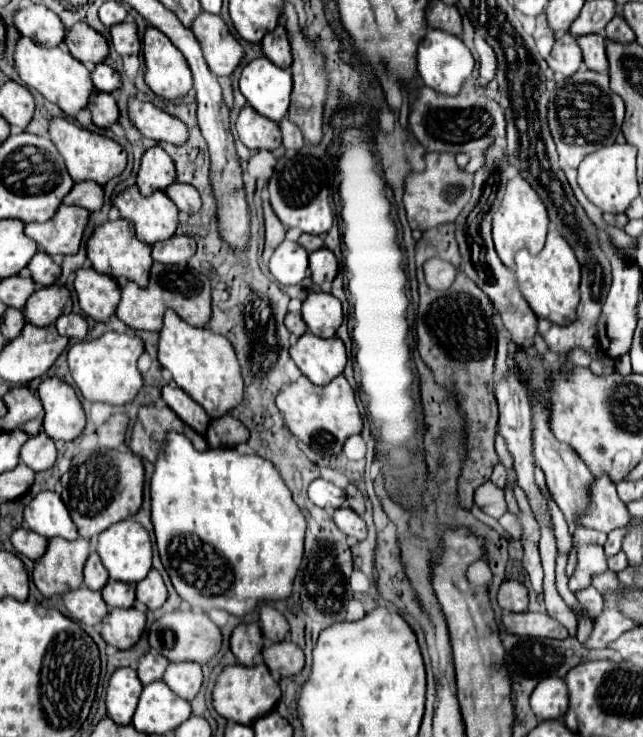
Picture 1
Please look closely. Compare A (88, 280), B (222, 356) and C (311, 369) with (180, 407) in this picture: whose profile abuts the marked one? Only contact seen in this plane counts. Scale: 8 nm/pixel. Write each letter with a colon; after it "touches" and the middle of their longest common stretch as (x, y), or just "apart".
A: apart
B: touches (193, 398)
C: apart

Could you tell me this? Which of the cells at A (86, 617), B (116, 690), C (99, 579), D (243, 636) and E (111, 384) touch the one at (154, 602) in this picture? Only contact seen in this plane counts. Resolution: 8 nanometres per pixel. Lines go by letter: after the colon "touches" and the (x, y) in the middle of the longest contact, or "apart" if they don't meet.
A: apart
B: apart
C: apart
D: apart
E: apart

